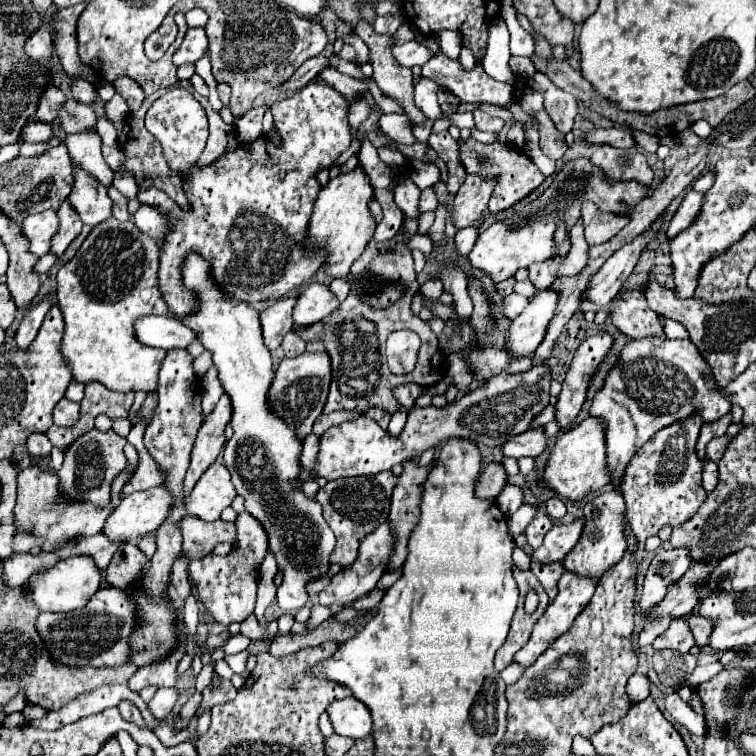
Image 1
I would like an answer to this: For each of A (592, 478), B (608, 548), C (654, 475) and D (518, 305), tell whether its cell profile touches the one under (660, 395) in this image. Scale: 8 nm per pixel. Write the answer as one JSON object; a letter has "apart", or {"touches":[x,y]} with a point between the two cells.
{"A":{"touches":[605,446]},"B":{"touches":[615,488]},"C":{"touches":[653,436]},"D":"apart"}

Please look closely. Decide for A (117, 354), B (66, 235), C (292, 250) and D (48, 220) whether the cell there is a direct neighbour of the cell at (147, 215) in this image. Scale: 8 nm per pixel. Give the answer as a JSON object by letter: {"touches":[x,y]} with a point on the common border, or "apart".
{"A":{"touches":[145,233]},"B":"apart","C":{"touches":[166,231]},"D":"apart"}

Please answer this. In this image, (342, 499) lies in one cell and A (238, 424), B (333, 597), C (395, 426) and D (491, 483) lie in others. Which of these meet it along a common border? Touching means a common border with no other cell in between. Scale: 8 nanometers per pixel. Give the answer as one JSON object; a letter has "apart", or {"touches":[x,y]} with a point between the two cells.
{"A":{"touches":[329,527]},"B":{"touches":[361,542]},"C":"apart","D":"apart"}

